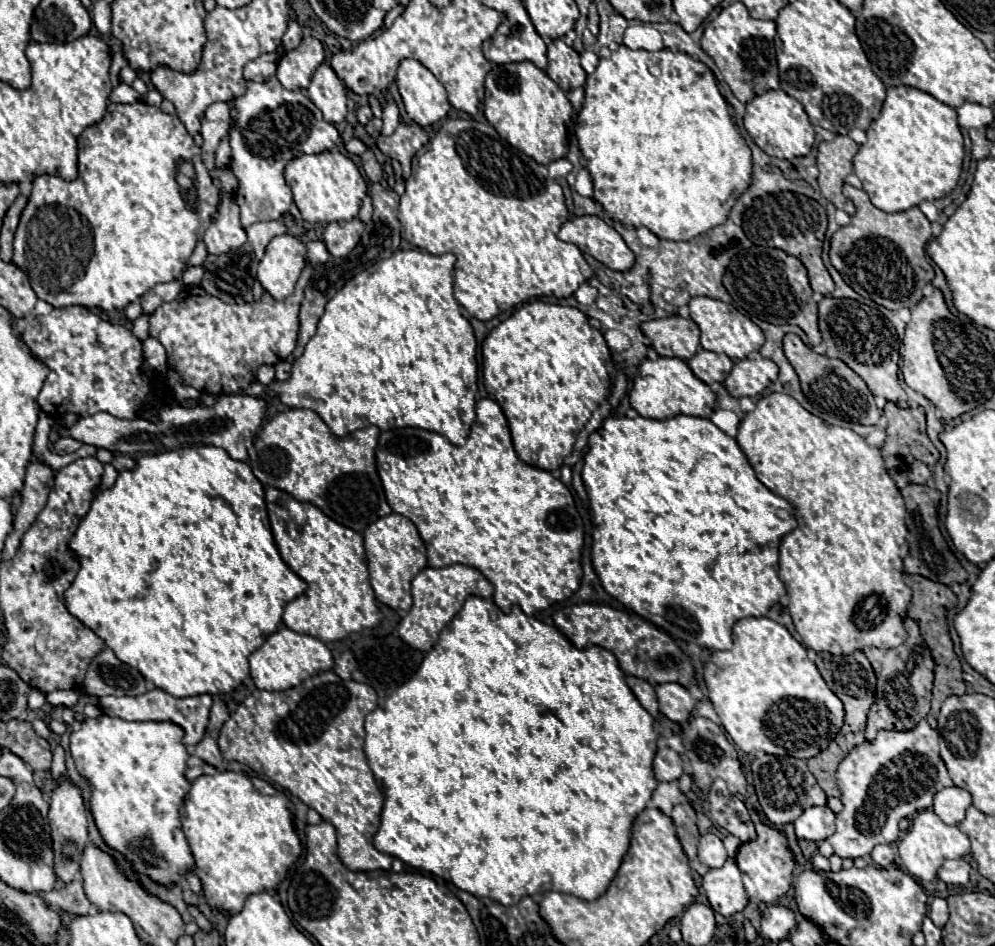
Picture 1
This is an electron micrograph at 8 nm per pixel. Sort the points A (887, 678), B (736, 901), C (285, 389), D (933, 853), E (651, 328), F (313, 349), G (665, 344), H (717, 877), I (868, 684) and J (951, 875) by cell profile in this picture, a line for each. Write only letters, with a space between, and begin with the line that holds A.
A
B H
C F
D
E G
I
J

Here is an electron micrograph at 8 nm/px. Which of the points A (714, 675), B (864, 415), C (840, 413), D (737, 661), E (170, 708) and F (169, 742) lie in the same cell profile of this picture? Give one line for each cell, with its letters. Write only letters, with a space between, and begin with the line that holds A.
A D
B C
E
F

